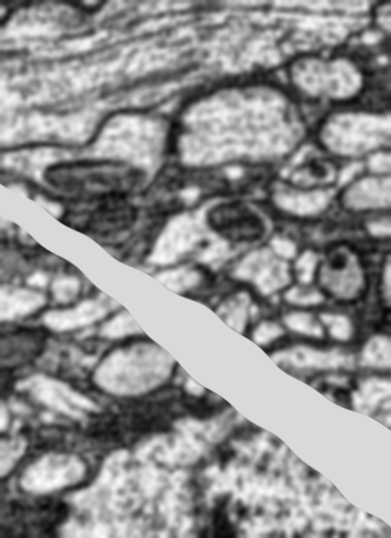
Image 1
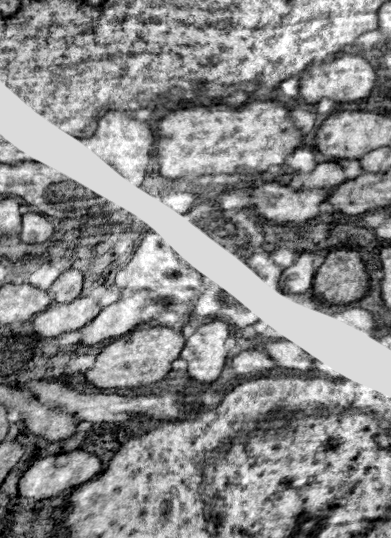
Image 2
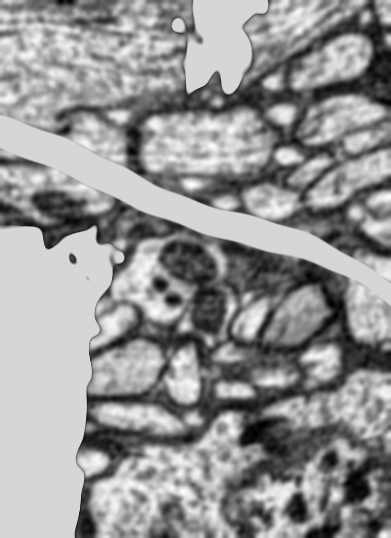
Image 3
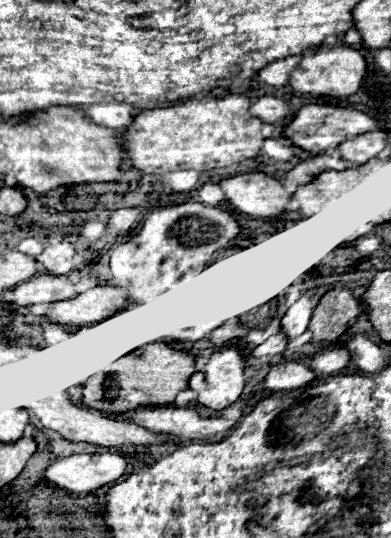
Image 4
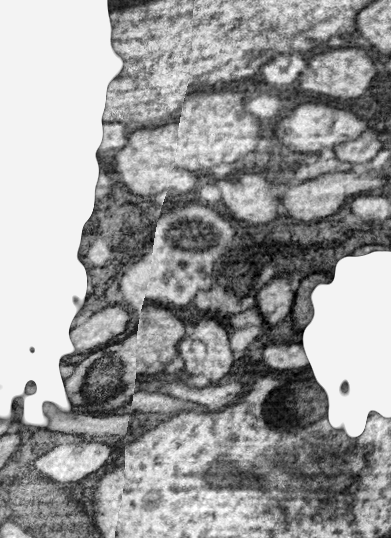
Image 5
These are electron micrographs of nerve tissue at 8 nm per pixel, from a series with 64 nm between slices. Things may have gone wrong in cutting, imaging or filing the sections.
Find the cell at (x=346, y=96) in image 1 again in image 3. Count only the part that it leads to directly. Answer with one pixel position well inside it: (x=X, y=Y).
(x=345, y=56)

